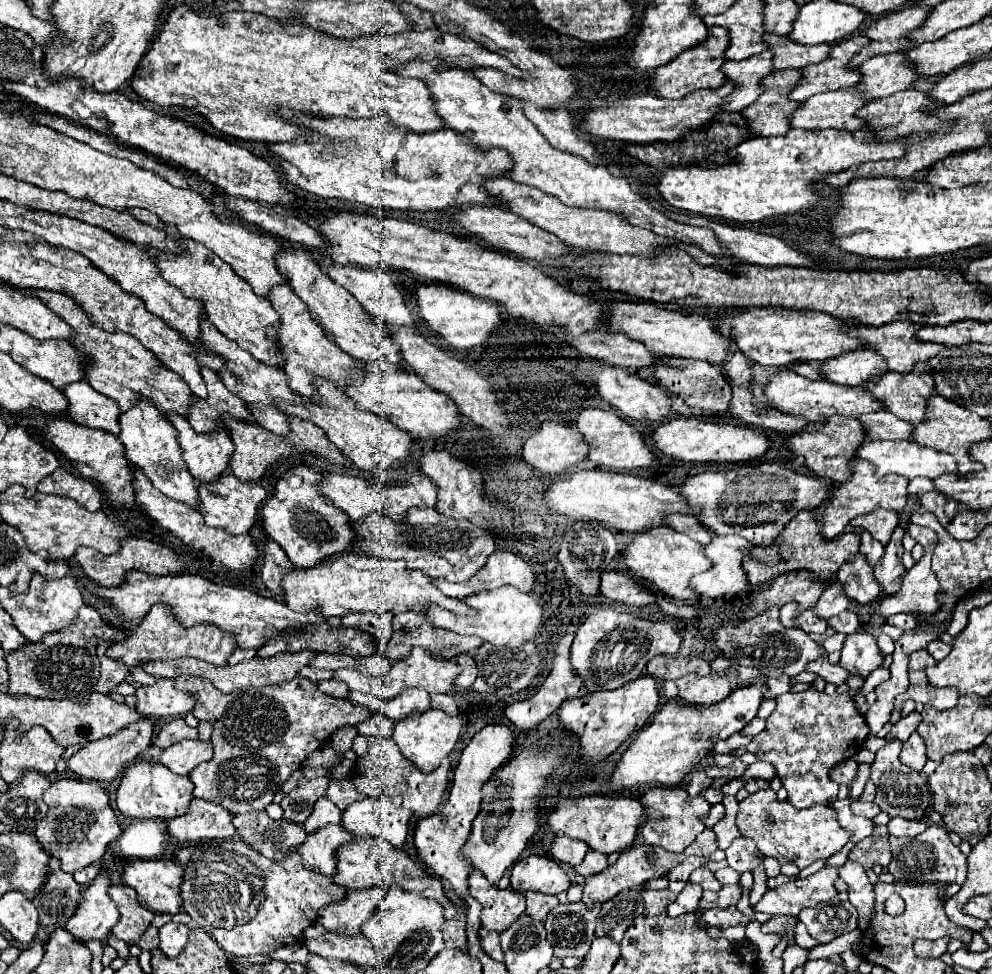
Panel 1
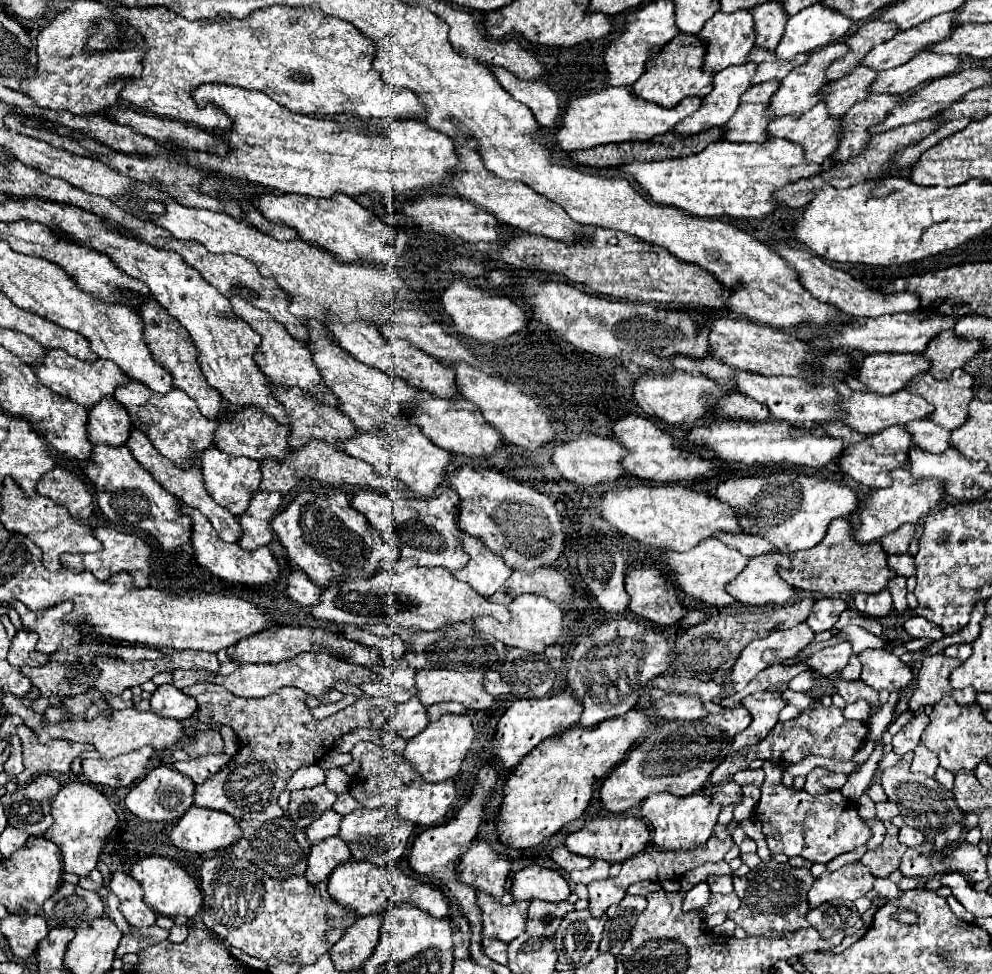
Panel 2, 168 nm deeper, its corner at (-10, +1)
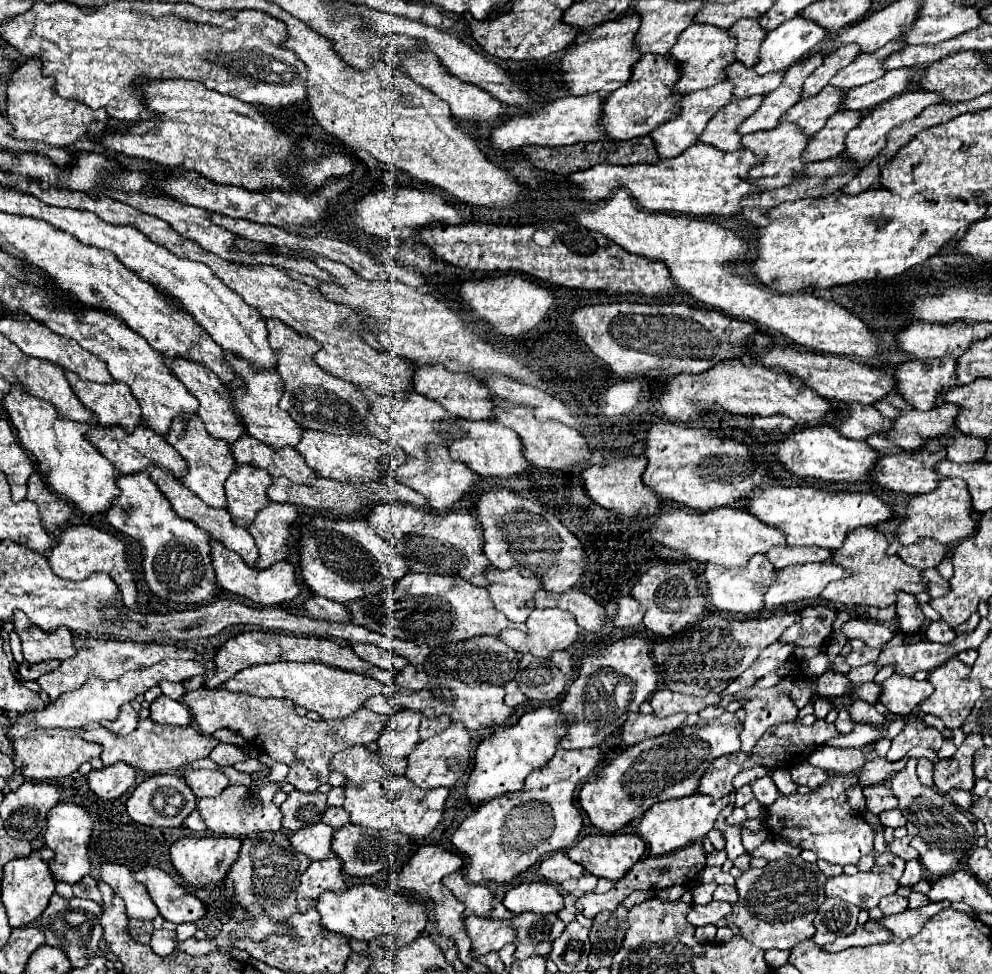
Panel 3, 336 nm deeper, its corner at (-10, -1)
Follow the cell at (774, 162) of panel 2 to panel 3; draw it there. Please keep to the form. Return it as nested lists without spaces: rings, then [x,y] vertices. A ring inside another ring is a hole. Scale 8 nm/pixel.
[[[694,144],[676,158],[660,160],[656,164],[596,164],[590,170],[572,174],[568,180],[582,192],[580,198],[596,202],[608,198],[614,188],[628,188],[630,194],[652,212],[680,212],[688,216],[736,216],[742,212],[740,200],[760,190],[748,180],[750,168],[758,166],[758,156],[750,150],[722,152],[708,144]]]

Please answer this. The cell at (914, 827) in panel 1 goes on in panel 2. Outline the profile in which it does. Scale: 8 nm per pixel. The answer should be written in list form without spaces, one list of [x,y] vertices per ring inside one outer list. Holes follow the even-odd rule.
[[[904,826],[904,828],[900,828],[898,840],[900,840],[902,844],[906,844],[908,848],[916,848],[916,846],[920,846],[920,844],[924,842],[924,836],[922,836],[918,830]]]

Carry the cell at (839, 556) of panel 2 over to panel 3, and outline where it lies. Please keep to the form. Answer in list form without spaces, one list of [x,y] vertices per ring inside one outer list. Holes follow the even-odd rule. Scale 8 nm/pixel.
[[[862,526],[862,528],[856,528],[854,532],[848,532],[842,548],[832,552],[832,562],[850,570],[852,576],[828,584],[822,590],[822,596],[830,602],[838,602],[846,606],[856,606],[856,604],[890,606],[896,602],[898,590],[904,590],[908,594],[922,592],[924,584],[922,584],[920,570],[908,564],[902,564],[898,556],[888,556],[886,548],[888,548],[886,538],[870,526]]]

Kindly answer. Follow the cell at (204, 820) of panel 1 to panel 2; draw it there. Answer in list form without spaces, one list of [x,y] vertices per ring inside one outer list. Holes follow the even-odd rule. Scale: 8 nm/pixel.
[[[190,806],[170,832],[170,840],[176,848],[190,854],[214,852],[236,844],[240,838],[240,826],[230,814],[216,810],[202,810]]]

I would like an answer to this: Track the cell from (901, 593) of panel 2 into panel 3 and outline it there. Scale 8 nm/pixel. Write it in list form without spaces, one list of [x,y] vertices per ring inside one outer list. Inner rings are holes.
[[[898,592],[898,600],[896,600],[896,614],[898,614],[898,622],[900,628],[908,634],[914,634],[922,628],[924,624],[924,614],[918,610],[916,606],[916,598],[912,594],[906,592]]]

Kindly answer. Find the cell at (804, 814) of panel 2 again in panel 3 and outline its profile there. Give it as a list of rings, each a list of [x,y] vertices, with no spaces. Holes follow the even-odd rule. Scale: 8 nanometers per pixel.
[[[818,746],[810,758],[810,764],[825,770],[836,772],[832,778],[822,784],[820,790],[810,794],[780,794],[780,798],[766,808],[764,822],[768,832],[780,836],[784,842],[798,846],[802,850],[812,850],[820,860],[830,864],[856,864],[860,856],[872,852],[874,832],[866,820],[850,808],[846,800],[846,788],[858,786],[858,770],[866,764],[866,754],[862,748],[834,748],[834,746]]]

